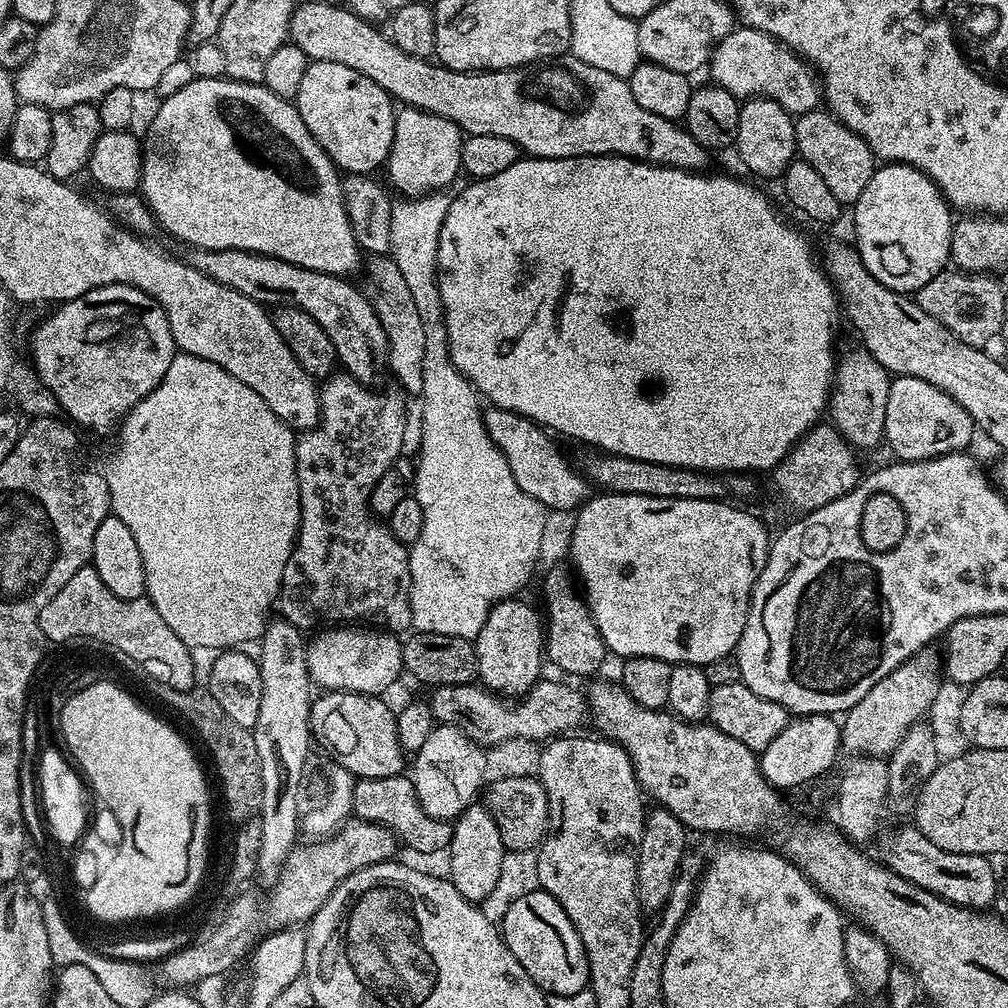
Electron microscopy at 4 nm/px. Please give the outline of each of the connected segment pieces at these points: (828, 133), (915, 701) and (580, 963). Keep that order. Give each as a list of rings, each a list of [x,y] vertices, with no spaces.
[[[815,110],[795,117],[794,138],[799,159],[810,162],[814,171],[826,181],[826,187],[841,206],[851,206],[866,190],[866,182],[876,173],[878,161],[870,146],[827,110]]]
[[[935,647],[920,649],[894,669],[882,682],[870,686],[859,702],[843,713],[840,742],[845,753],[888,758],[914,725],[929,715],[942,681],[942,656]]]
[[[537,890],[513,902],[503,921],[498,925],[510,954],[522,962],[522,970],[548,996],[578,994],[587,989],[588,959],[582,942],[566,918],[566,910],[549,892]]]

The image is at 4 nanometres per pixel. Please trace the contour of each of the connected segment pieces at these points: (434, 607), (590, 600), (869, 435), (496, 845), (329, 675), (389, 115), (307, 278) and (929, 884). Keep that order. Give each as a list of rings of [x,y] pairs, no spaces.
[[[443,191],[400,198],[392,205],[390,218],[390,257],[398,266],[412,305],[416,307],[425,337],[422,359],[422,438],[416,465],[414,495],[422,508],[421,534],[408,548],[410,562],[410,614],[412,628],[430,634],[454,634],[454,638],[475,641],[493,604],[515,597],[519,588],[528,584],[540,547],[544,544],[546,509],[514,482],[510,466],[484,425],[478,393],[454,366],[448,353],[448,335],[439,286],[438,246],[442,222],[450,211],[452,196]]]
[[[605,492],[589,495],[588,499],[575,509],[576,521],[572,524],[572,564],[582,589],[584,603],[588,609],[598,634],[604,639],[605,649],[619,658],[645,656],[655,660],[665,660],[673,664],[706,665],[715,660],[731,657],[735,653],[738,642],[742,638],[742,630],[746,626],[748,599],[752,597],[752,587],[762,574],[768,561],[768,545],[770,532],[764,529],[764,524],[756,516],[735,508],[732,503],[718,500],[695,500],[694,498],[654,498],[642,494],[622,494],[621,492]]]
[[[863,346],[839,357],[830,393],[831,423],[857,450],[876,448],[884,440],[886,402],[890,399],[893,377]]]
[[[472,803],[452,824],[452,840],[446,849],[448,868],[452,871],[450,879],[458,894],[473,902],[484,900],[498,881],[504,854],[504,843],[494,818],[483,803]]]
[[[328,626],[313,636],[306,644],[306,662],[317,689],[375,696],[384,694],[404,672],[404,646],[391,632],[367,626]]]
[[[313,60],[298,86],[294,103],[302,122],[306,122],[306,130],[314,134],[337,169],[348,174],[372,174],[387,161],[396,121],[394,101],[366,74],[350,70],[342,62]]]
[[[196,250],[190,262],[202,270],[214,282],[246,294],[254,302],[265,306],[301,308],[326,330],[330,342],[334,342],[339,367],[348,372],[360,384],[375,385],[376,379],[385,374],[388,365],[388,338],[379,321],[371,299],[363,296],[351,283],[351,279],[318,270],[306,270],[278,258],[254,254],[246,250]]]
[[[909,826],[892,828],[889,832],[882,833],[878,856],[884,867],[922,886],[922,890],[938,894],[946,902],[973,910],[988,910],[993,907],[991,904],[996,896],[998,874],[991,868],[987,855],[952,854],[934,846],[915,826]]]

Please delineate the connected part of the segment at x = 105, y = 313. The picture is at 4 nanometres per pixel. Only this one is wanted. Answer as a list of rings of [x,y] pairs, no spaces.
[[[111,284],[90,290],[73,300],[63,301],[32,332],[32,364],[36,367],[39,383],[50,390],[57,405],[69,412],[71,423],[92,432],[115,429],[124,415],[150,390],[166,378],[170,362],[178,355],[174,334],[166,314],[150,294],[125,284]]]

